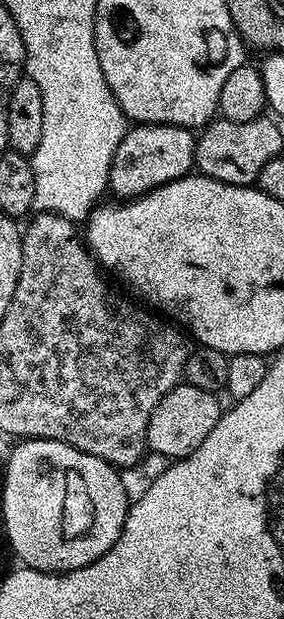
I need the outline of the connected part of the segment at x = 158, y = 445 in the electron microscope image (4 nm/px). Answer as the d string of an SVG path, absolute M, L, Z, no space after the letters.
M187 381L177 383L170 389L170 393L162 397L162 401L158 401L154 413L150 413L148 451L157 451L158 454L165 455L165 460L168 461L184 459L190 453L194 453L194 449L198 449L198 445L206 441L210 429L218 425L222 406L220 407L216 399L219 398L213 392L198 389Z

